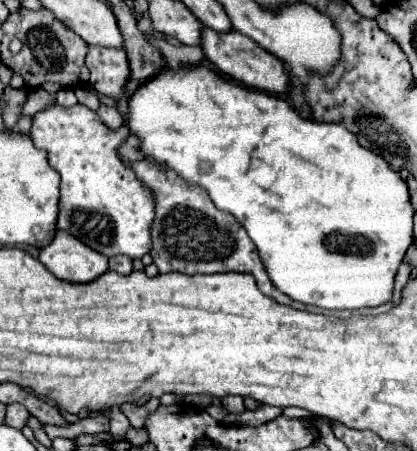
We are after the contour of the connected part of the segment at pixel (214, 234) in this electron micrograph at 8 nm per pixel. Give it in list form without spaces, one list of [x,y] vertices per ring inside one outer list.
[[[130,136],[122,148],[120,154],[124,160],[128,160],[130,168],[136,172],[136,176],[154,190],[156,198],[156,220],[152,224],[152,252],[154,264],[158,266],[160,274],[168,272],[182,272],[182,274],[216,274],[216,272],[248,272],[256,278],[258,288],[274,298],[280,304],[294,306],[298,310],[306,310],[306,304],[294,302],[288,296],[280,294],[272,280],[268,280],[268,272],[264,264],[260,264],[260,256],[256,252],[256,246],[248,238],[244,226],[234,220],[232,214],[216,210],[204,188],[188,184],[176,172],[170,168],[160,168],[154,160],[144,158],[144,152],[136,152],[136,136]]]

